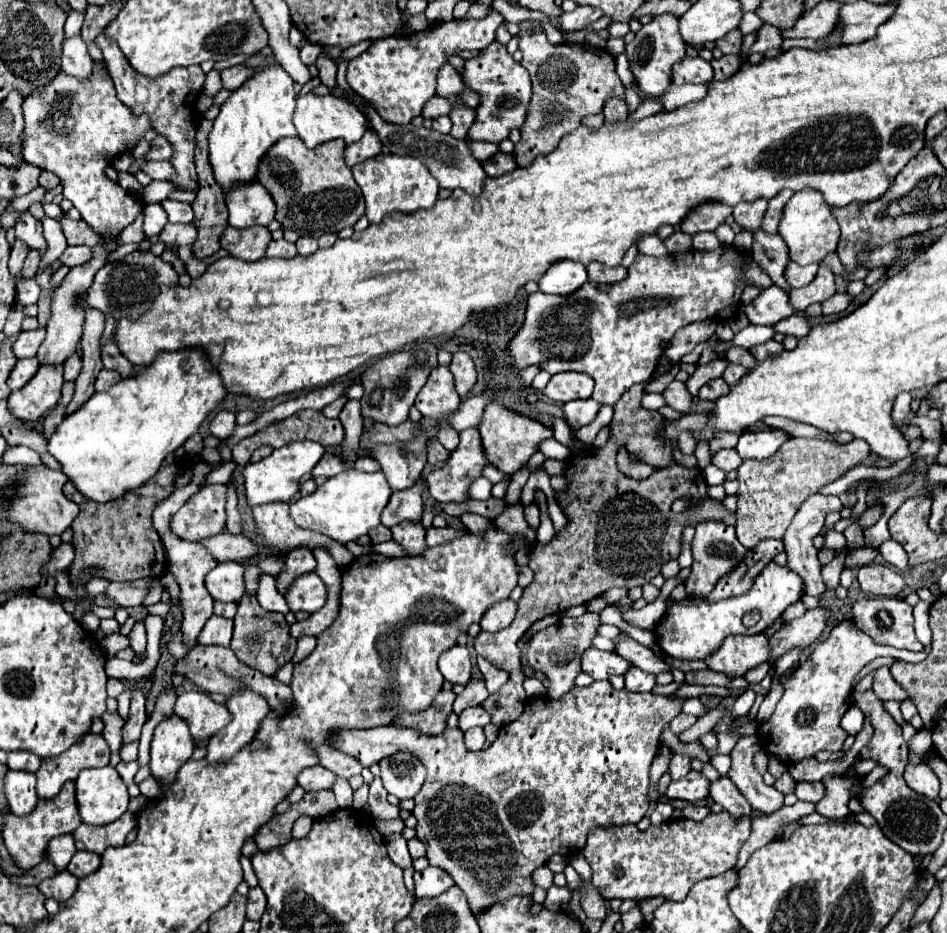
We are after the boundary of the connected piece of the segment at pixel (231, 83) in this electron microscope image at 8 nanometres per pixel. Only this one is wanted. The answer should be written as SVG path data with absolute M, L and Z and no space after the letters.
M231 66L231 68L225 68L221 72L221 80L223 80L223 88L227 90L237 90L245 78L249 78L255 70L253 68L247 68L247 66Z

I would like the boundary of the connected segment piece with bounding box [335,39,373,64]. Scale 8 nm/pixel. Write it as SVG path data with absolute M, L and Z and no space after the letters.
M372 39L364 40L363 42L360 42L359 44L352 46L346 50L343 51L343 54L341 54L340 58L335 60L335 62L338 64L342 60L350 60L357 56L359 56L361 53L366 51L373 43Z

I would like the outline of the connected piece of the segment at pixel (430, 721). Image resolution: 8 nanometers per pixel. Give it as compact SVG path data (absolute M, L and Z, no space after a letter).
M441 690L439 698L419 714L401 714L391 726L397 728L415 728L425 734L441 734L447 728L447 714L451 714L451 706L455 702L455 692Z

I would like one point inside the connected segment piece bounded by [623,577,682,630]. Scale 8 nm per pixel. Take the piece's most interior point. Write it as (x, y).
(650, 615)

